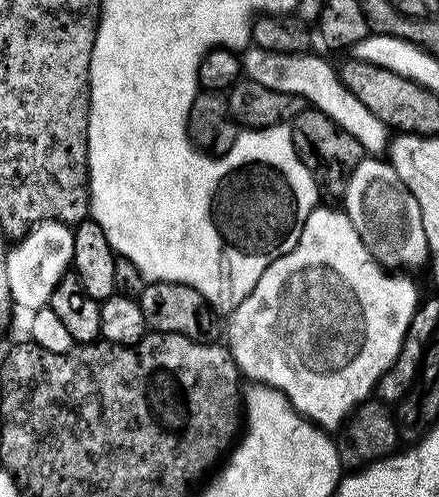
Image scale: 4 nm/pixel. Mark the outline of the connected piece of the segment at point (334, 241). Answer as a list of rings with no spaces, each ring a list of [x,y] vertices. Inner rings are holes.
[[[316,206],[314,211],[309,213],[305,221],[305,229],[301,229],[301,237],[289,253],[277,257],[265,273],[261,273],[261,281],[253,285],[253,289],[242,301],[230,308],[227,319],[227,339],[226,346],[235,358],[235,363],[239,366],[240,372],[247,375],[251,381],[258,381],[263,385],[270,385],[288,396],[291,406],[304,418],[310,419],[316,426],[322,427],[327,431],[338,430],[344,421],[350,416],[361,403],[366,402],[374,392],[377,382],[388,368],[392,367],[395,359],[398,357],[399,350],[402,349],[403,339],[406,337],[407,330],[410,327],[411,318],[414,317],[416,308],[420,306],[419,291],[411,283],[398,283],[394,279],[394,274],[388,273],[379,266],[379,262],[369,253],[369,249],[357,237],[357,229],[349,221],[346,211],[331,207]]]

